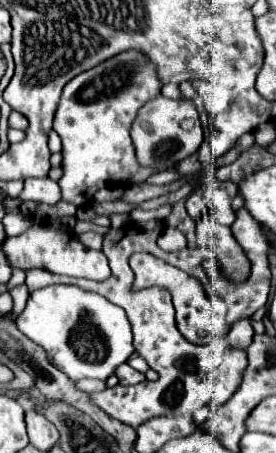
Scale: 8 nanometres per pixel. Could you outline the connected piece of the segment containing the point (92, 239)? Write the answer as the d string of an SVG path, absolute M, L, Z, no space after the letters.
M93 230L79 234L79 240L81 240L83 244L91 246L91 248L101 248L101 244L103 244L103 236L97 234L97 232L93 232Z

